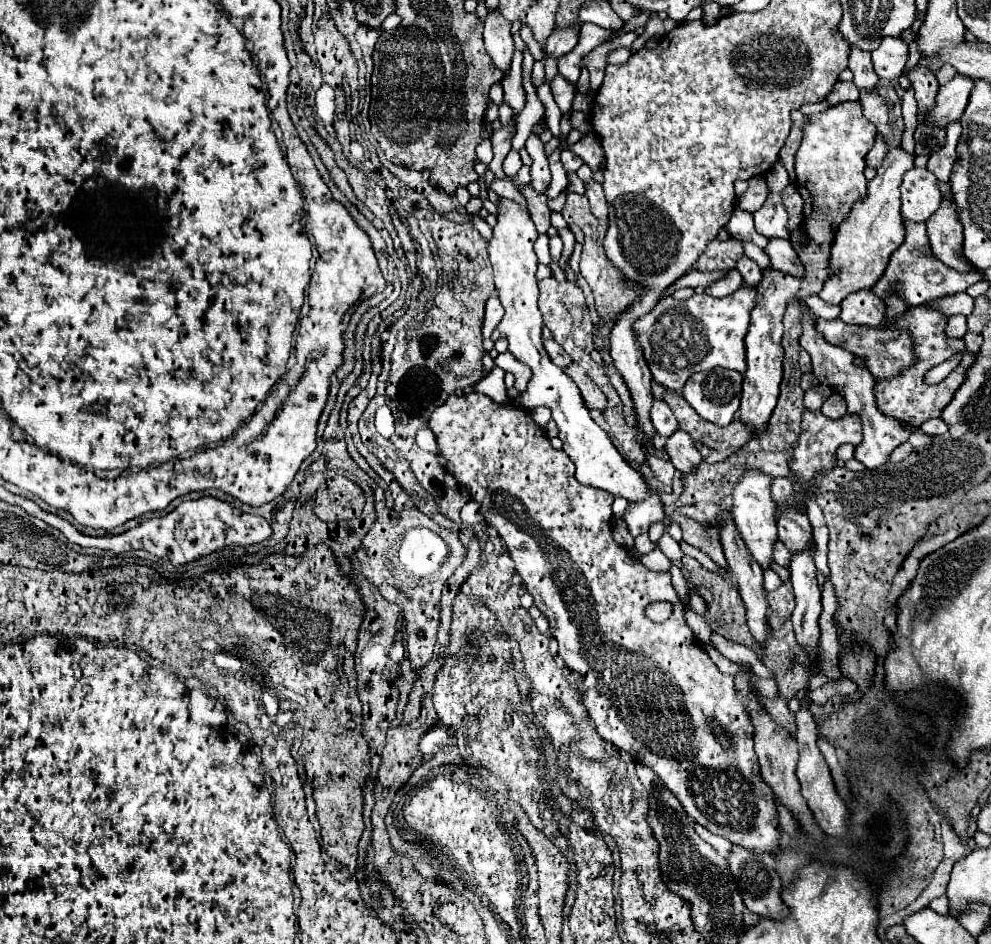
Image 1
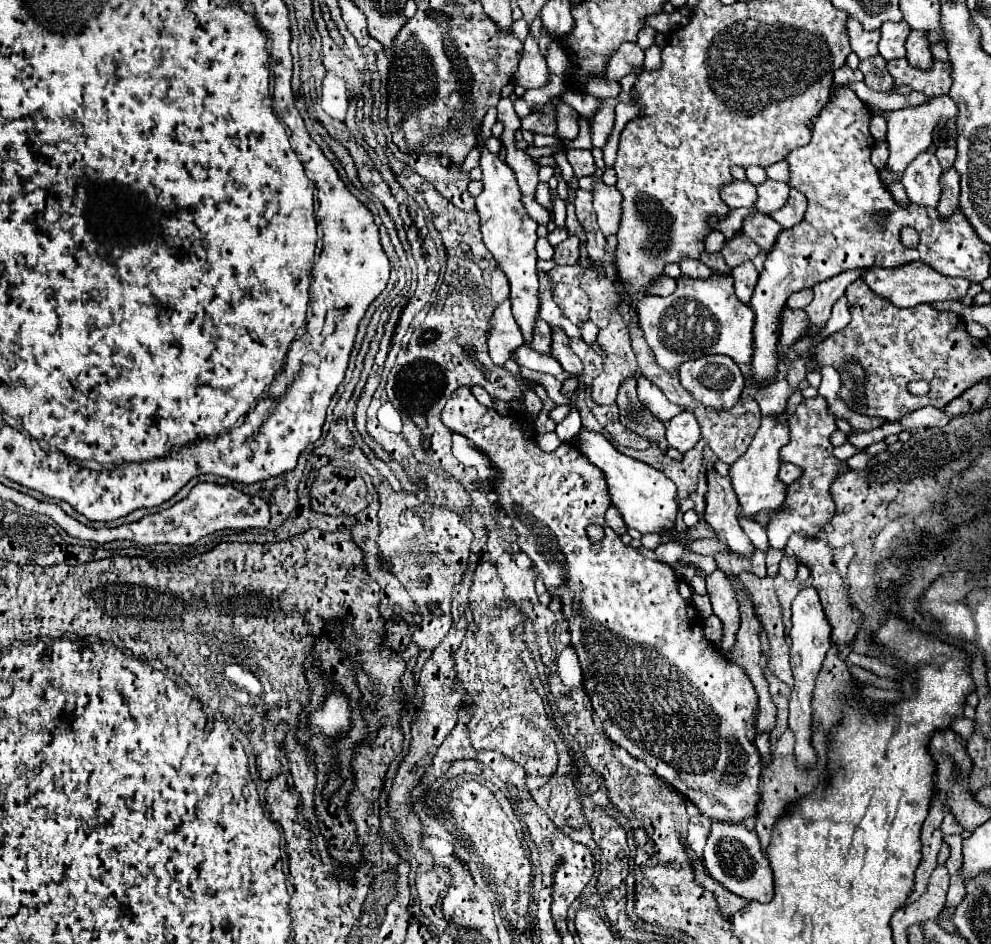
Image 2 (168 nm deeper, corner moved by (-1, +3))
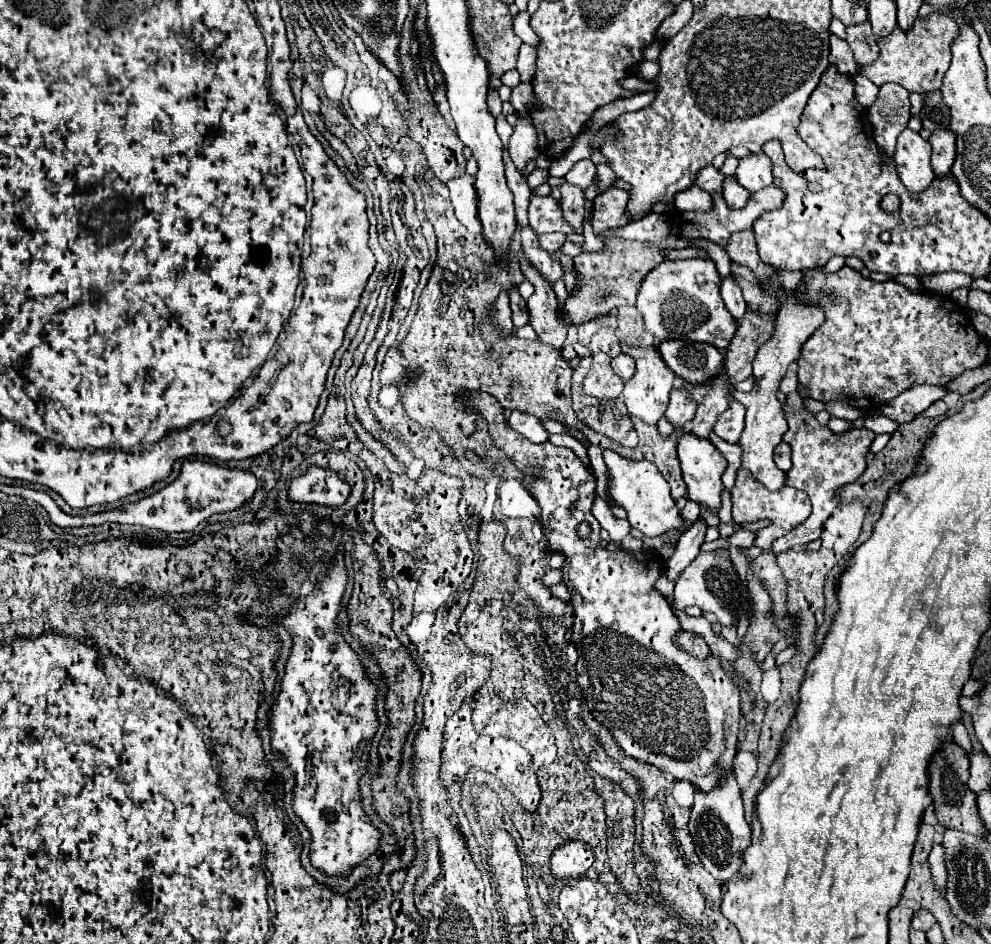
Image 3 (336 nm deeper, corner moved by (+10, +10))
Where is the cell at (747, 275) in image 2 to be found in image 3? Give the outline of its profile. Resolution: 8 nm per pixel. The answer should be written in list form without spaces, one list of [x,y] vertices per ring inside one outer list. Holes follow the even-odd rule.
[[[729,275],[723,279],[721,283],[721,295],[723,295],[723,301],[729,309],[729,313],[735,317],[735,319],[741,319],[745,315],[745,301],[743,301],[743,295],[741,295],[741,289],[737,287],[737,281]]]

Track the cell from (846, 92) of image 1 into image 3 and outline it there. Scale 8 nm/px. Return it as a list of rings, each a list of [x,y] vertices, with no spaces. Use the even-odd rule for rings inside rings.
[[[831,35],[831,55],[829,55],[829,61],[843,75],[855,75],[857,73],[857,63],[853,59],[853,53],[851,53],[849,45],[845,41],[841,41],[841,39],[837,39],[835,35]]]

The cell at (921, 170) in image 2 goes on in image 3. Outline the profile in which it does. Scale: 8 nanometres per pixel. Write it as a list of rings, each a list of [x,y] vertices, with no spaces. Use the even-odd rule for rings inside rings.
[[[905,129],[897,139],[895,151],[895,169],[899,173],[901,183],[911,193],[925,191],[935,179],[931,171],[931,145],[919,133]]]

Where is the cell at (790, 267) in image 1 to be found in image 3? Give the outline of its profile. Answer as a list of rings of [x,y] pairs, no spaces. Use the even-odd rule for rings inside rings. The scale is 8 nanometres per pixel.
[[[729,179],[723,187],[723,199],[729,203],[729,207],[741,209],[749,201],[749,191],[745,191],[735,179]]]

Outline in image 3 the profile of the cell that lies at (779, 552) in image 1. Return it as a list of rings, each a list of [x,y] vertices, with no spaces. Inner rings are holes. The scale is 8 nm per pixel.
[[[797,391],[787,395],[787,401],[783,403],[783,411],[785,411],[785,417],[789,423],[789,429],[783,435],[783,441],[793,449],[793,467],[787,473],[787,485],[805,491],[811,499],[813,511],[809,515],[809,519],[805,519],[805,523],[799,523],[793,531],[789,531],[787,535],[783,535],[781,539],[777,539],[771,545],[771,551],[775,555],[779,555],[781,551],[803,547],[805,543],[819,539],[819,535],[823,531],[823,521],[839,505],[835,491],[845,483],[853,483],[865,471],[865,465],[867,465],[865,457],[867,457],[869,445],[875,437],[875,433],[867,431],[865,427],[853,428],[845,435],[831,433],[829,427],[821,427],[817,423],[815,415],[811,411],[807,411],[807,407],[803,405],[803,399]]]

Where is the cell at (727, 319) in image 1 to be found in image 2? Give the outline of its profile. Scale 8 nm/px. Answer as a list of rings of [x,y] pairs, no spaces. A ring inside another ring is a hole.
[[[680,276],[676,280],[676,290],[670,296],[644,296],[636,302],[636,310],[646,342],[652,346],[658,364],[666,370],[678,370],[682,362],[706,354],[726,354],[738,366],[752,358],[754,312],[736,298],[732,276]]]

